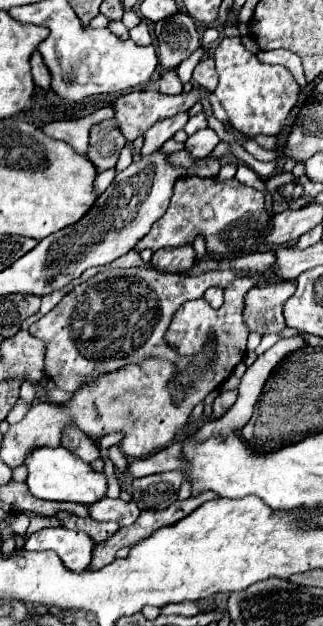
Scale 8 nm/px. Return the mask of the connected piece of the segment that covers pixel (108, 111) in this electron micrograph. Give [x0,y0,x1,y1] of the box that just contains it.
[43,106,115,154]

